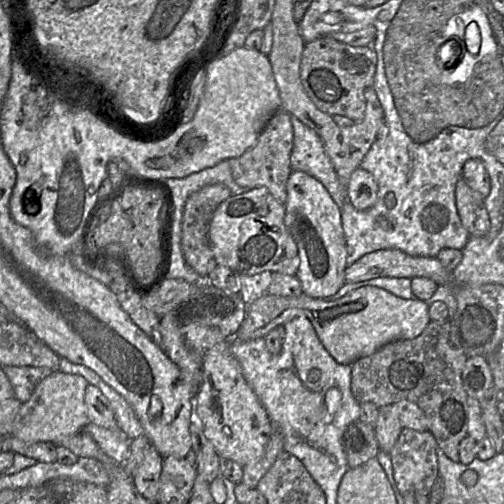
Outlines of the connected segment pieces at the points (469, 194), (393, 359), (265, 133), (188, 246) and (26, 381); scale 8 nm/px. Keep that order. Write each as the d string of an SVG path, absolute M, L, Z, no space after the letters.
M460 178L456 186L456 207L463 226L470 237L481 237L490 228L489 214L480 193Z
M431 320L416 338L389 342L373 354L352 363L351 391L360 404L370 402L379 409L402 400L416 403L430 421L428 431L434 435L437 447L452 461L459 462L459 445L468 436L470 414L469 395L463 387L461 378L467 358L468 356L451 341L450 320Z
M280 109L268 120L251 148L240 157L227 160L233 180L245 188L266 187L278 202L284 204L287 199L286 184L293 171L291 167L293 144L294 132L290 114Z
M223 184L207 185L189 195L184 206L181 238L183 256L186 263L204 279L217 266L209 242L210 223L218 206L231 195L231 190Z
M2 366L2 370L12 385L14 397L22 403L29 400L42 379L53 373L47 367L34 366Z

